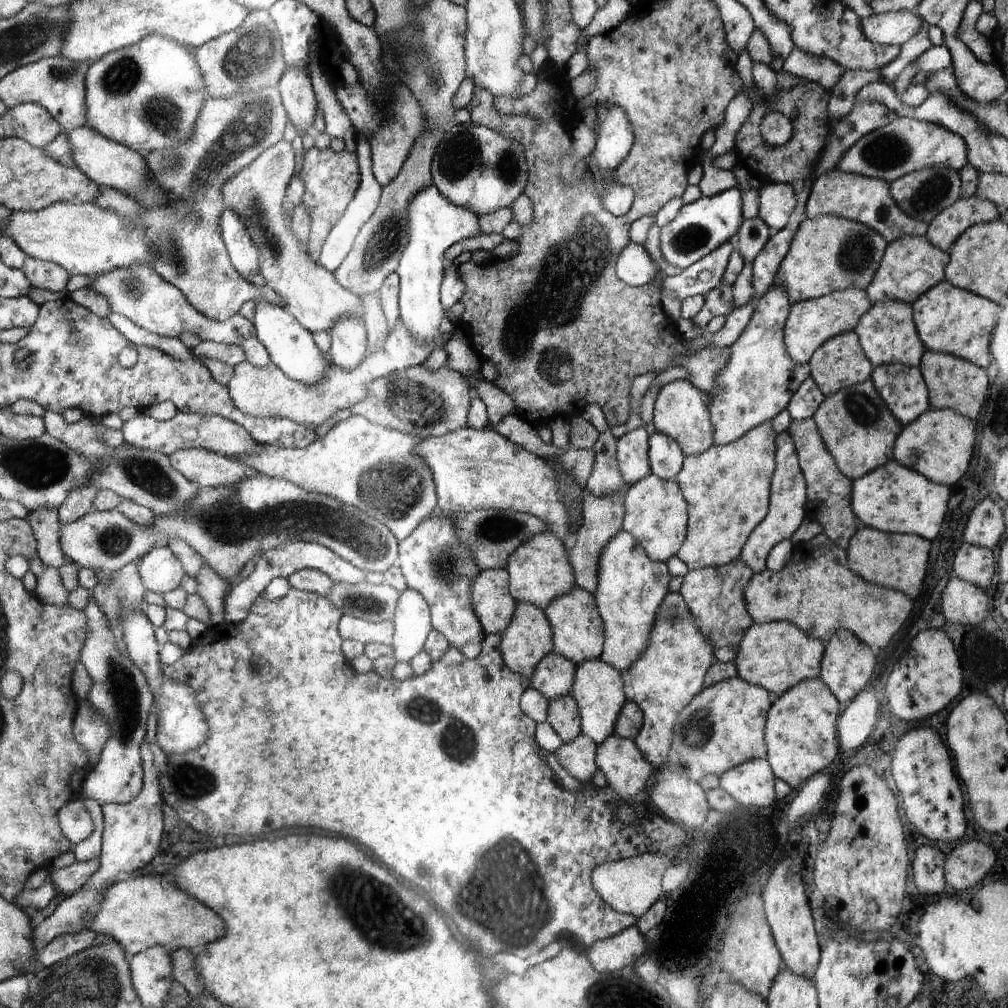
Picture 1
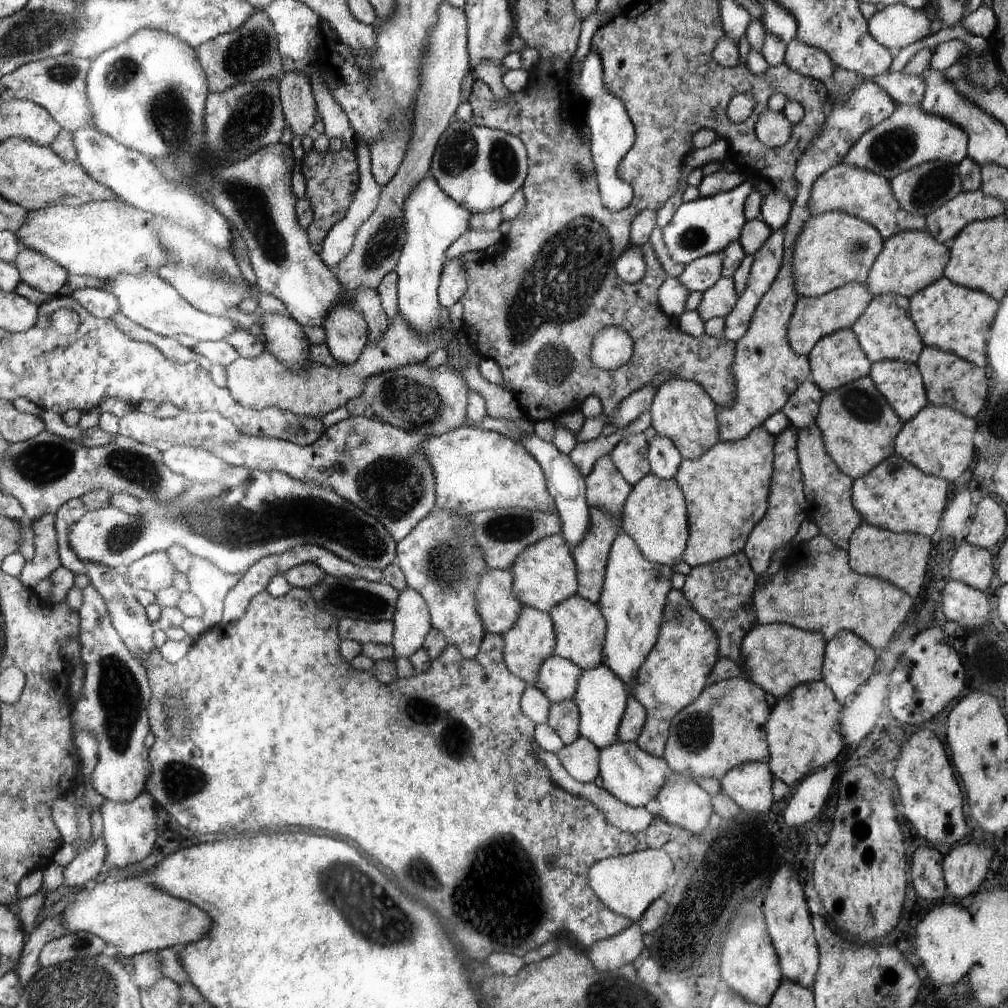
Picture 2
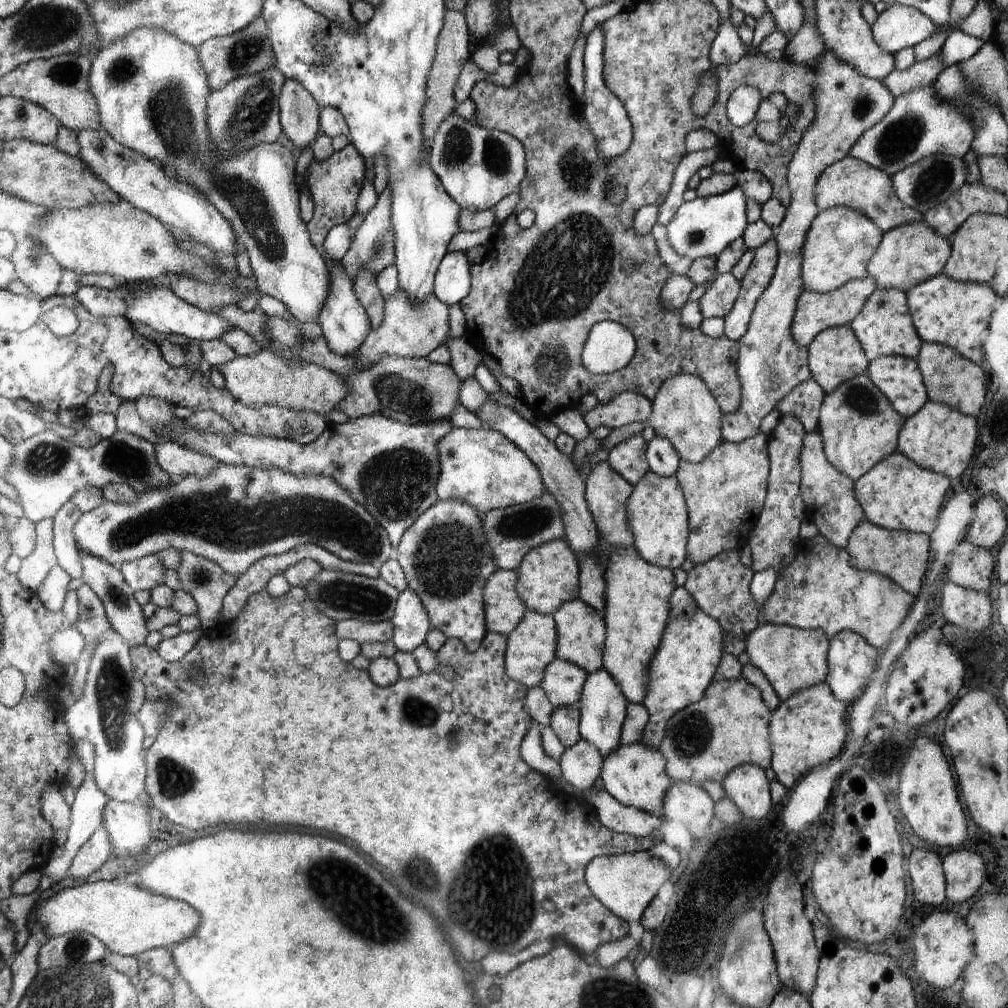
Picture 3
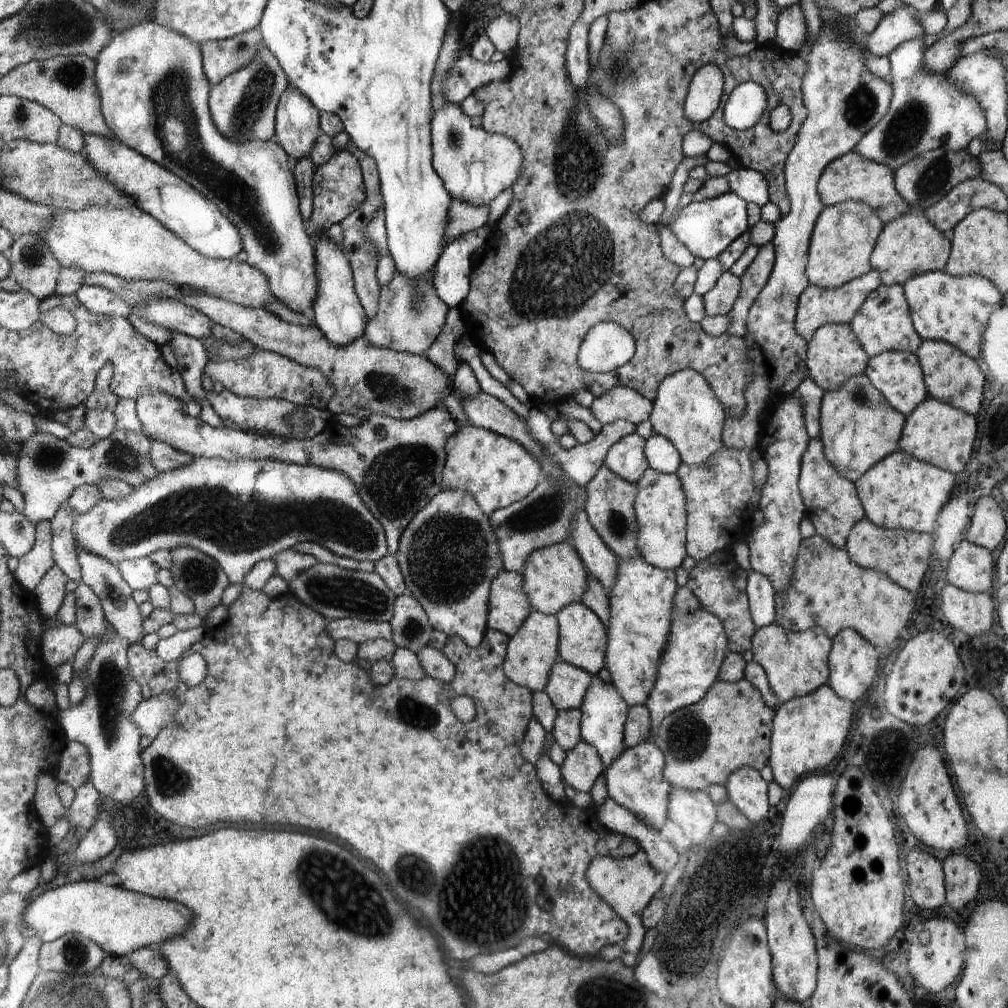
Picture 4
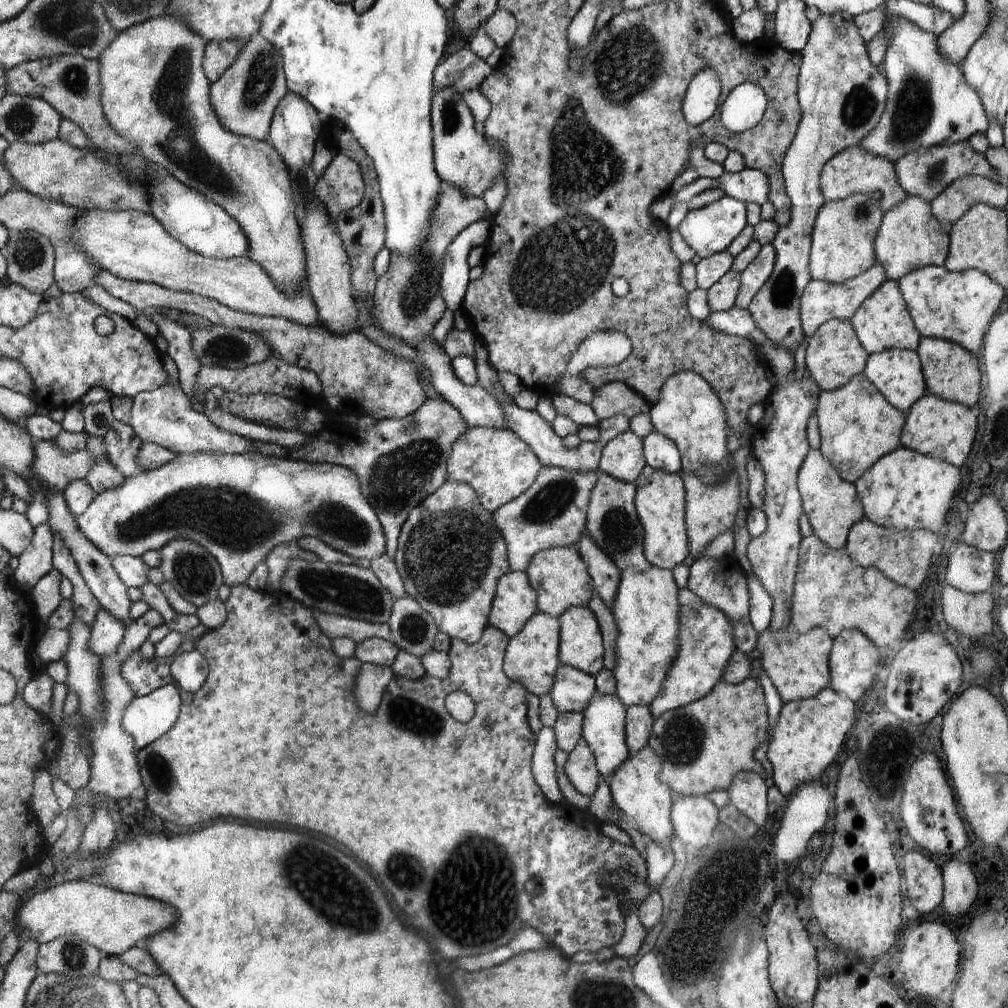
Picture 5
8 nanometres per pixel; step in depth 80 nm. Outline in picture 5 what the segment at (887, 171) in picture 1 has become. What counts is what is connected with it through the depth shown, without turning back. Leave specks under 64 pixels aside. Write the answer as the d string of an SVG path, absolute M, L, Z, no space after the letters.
M882 4L883 11L885 12L885 28L892 29L893 39L890 41L890 44L887 48L887 53L885 54L885 60L883 61L885 66L885 71L883 72L884 76L887 78L888 83L888 94L887 94L887 103L884 109L884 112L881 114L879 121L876 123L876 126L859 142L859 145L872 155L876 155L885 159L888 159L895 164L896 161L899 161L902 157L905 157L909 152L916 151L920 147L933 147L936 145L944 146L945 143L961 143L962 141L968 141L968 138L972 134L984 134L987 132L987 128L990 126L990 120L986 114L985 108L983 107L982 101L978 96L978 93L971 88L971 86L966 82L962 71L960 70L959 64L955 65L946 61L941 54L938 52L937 46L937 37L933 34L928 33L918 27L916 23L905 19L899 15L890 14L885 10L886 4Z

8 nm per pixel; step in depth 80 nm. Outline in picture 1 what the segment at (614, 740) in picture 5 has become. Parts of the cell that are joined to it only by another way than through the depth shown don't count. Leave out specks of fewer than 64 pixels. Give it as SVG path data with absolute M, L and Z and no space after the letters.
M601 658L576 666L573 689L570 694L578 705L581 732L589 736L596 744L602 744L603 740L615 734L618 715L627 701L623 688L621 674Z

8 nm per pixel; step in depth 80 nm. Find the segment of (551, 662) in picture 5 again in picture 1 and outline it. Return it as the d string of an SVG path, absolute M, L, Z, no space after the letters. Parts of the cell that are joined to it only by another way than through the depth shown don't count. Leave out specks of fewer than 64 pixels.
M517 603L510 624L501 632L501 653L506 666L530 679L537 664L552 651L553 632L545 612L532 603Z

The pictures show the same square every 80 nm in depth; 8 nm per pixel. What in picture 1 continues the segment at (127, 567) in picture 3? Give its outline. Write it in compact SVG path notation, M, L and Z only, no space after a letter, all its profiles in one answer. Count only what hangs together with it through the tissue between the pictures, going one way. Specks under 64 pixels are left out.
M167 544L154 547L139 560L138 574L147 590L155 593L178 589L190 577Z

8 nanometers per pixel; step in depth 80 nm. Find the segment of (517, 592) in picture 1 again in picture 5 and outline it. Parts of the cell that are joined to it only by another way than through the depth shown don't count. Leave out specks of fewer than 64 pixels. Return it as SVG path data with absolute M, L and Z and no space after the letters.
M576 545L554 547L537 552L526 569L527 579L537 596L537 610L558 617L570 607L587 606L595 592L586 563Z

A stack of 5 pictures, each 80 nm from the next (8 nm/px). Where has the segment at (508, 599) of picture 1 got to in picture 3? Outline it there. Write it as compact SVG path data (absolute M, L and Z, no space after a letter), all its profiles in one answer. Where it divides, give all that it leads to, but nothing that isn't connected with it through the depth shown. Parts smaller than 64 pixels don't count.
M496 569L484 583L483 605L488 631L508 636L522 620L527 606L518 596L516 571Z

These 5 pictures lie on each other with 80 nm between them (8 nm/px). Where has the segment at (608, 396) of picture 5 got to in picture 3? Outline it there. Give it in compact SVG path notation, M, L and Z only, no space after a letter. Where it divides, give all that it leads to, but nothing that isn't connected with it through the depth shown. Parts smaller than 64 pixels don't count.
M624 391L606 404L596 405L590 412L583 413L585 423L592 431L605 426L618 428L632 423L648 424L653 401L640 393Z

